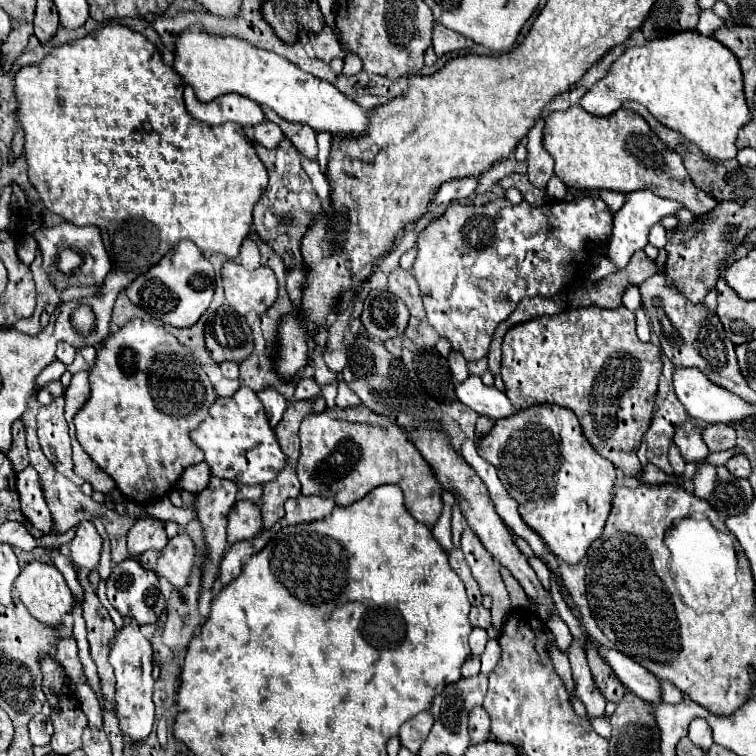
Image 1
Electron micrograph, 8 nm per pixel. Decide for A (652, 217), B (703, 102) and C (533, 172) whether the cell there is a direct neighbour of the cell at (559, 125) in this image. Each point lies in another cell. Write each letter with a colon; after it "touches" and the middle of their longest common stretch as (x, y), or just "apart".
A: touches (656, 195)
B: touches (595, 114)
C: touches (546, 149)

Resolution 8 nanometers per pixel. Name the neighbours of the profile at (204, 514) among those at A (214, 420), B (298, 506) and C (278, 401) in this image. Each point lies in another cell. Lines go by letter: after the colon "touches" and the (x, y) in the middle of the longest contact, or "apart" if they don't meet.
A: touches (226, 479)
B: apart
C: apart

